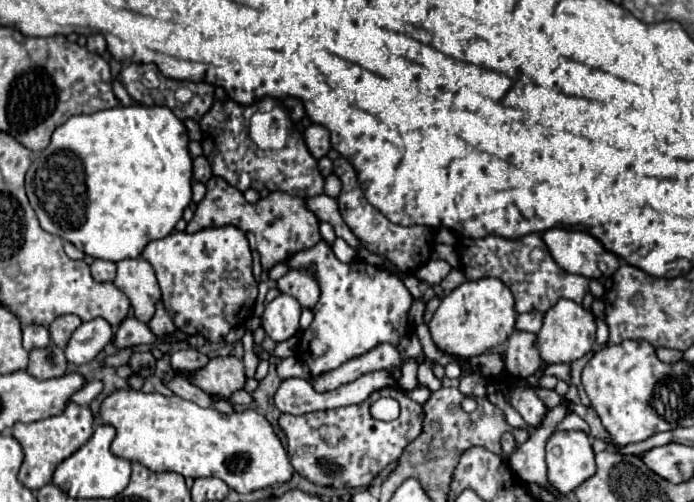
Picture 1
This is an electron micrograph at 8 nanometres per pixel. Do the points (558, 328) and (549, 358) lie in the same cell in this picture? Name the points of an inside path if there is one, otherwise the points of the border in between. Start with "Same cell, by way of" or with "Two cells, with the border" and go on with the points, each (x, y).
Same cell, by way of (556, 351)

